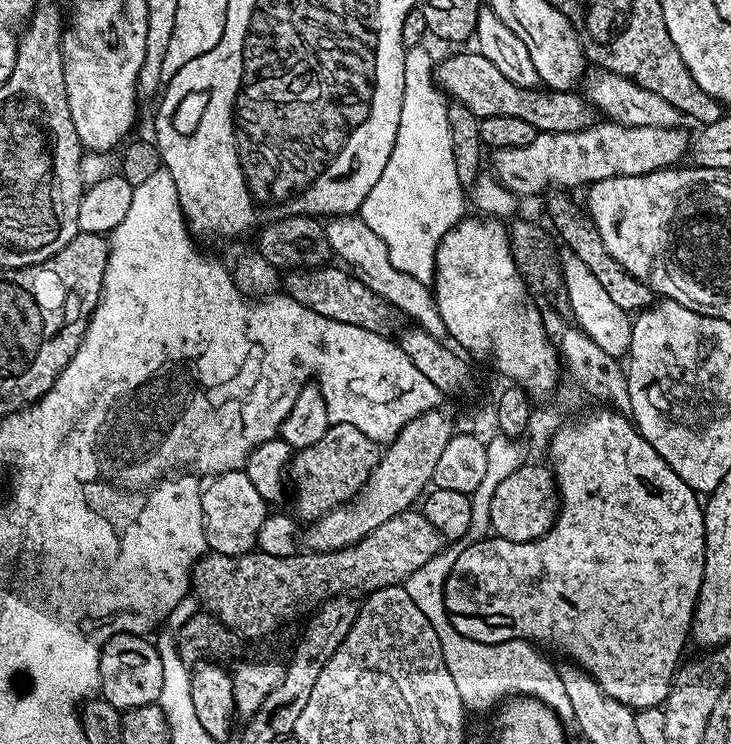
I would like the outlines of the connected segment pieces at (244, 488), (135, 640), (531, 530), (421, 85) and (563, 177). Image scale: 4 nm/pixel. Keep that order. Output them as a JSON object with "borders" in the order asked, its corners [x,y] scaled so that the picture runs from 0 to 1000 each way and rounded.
{"borders":[[[[338,633],[305,634],[301,640],[289,641],[275,660],[274,668],[276,669],[279,716],[290,742],[305,747],[330,747],[350,737],[353,712],[358,712],[358,702],[364,702],[364,696],[369,691],[369,677],[368,673],[358,669],[358,664],[353,664],[353,659],[347,659],[347,648],[342,648]]],[[[164,849],[137,876],[135,934],[159,952],[174,954],[212,946],[222,927],[222,884],[212,864],[185,849]]],[[[718,621],[703,637],[688,644],[676,660],[670,676],[672,714],[683,724],[709,728],[725,728],[741,723],[761,704],[761,692],[766,688],[766,659],[761,655],[761,642],[748,622],[728,624]]],[[[584,63],[560,65],[553,73],[553,120],[550,121],[550,159],[544,159],[544,185],[539,185],[539,202],[534,202],[534,218],[523,228],[523,239],[512,245],[512,255],[501,261],[490,286],[494,296],[528,325],[534,352],[544,363],[572,374],[583,383],[592,380],[596,368],[596,332],[616,308],[637,289],[637,254],[627,245],[617,196],[614,136],[596,112],[594,79]]],[[[813,164],[802,175],[789,177],[735,177],[731,191],[725,196],[707,199],[680,199],[672,206],[672,235],[683,242],[688,253],[695,253],[709,266],[733,263],[751,255],[798,254],[813,245],[824,245],[829,239],[841,237],[877,237],[897,231],[902,226],[917,226],[932,219],[930,215],[943,208],[944,183],[934,177],[934,171],[902,172],[900,169],[870,169],[859,172],[854,167],[836,164]]]]}

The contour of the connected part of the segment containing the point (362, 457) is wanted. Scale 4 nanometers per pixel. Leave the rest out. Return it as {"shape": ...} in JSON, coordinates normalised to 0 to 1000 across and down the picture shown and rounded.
{"shape":[[[456,570],[446,583],[427,599],[406,606],[397,618],[397,656],[405,660],[404,692],[412,700],[436,699],[451,685],[483,672],[503,649],[512,626],[523,612],[521,598],[514,597],[490,573]]]}

